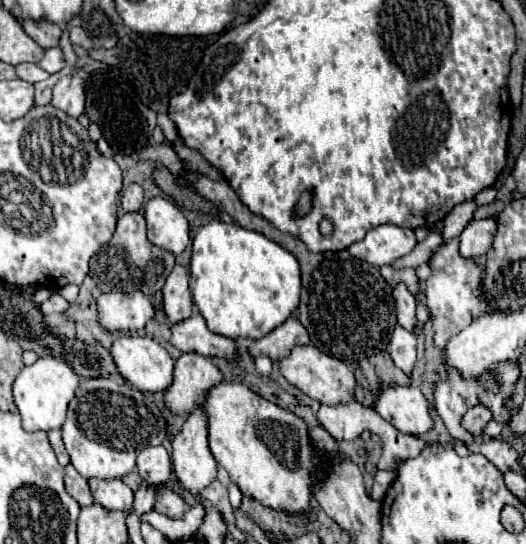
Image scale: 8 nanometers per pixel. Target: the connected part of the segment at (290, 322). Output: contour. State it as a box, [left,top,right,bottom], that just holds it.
[249,315,309,361]

